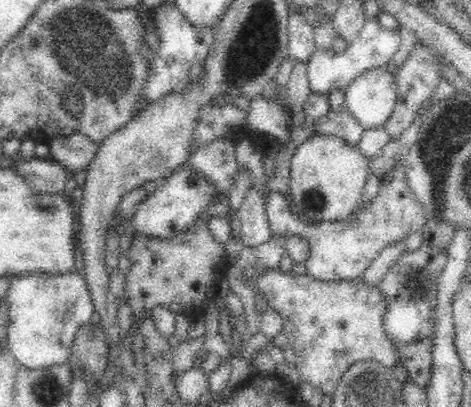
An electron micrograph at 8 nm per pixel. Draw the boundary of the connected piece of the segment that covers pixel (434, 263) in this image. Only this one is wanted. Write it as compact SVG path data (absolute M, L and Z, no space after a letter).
M424 242L412 252L404 252L400 258L396 258L388 272L378 280L376 290L382 296L382 302L386 302L388 308L384 314L384 332L394 342L396 348L408 346L412 342L428 342L430 348L436 346L438 338L438 284L440 276L446 268L448 252L444 252L442 246L436 246L432 242Z

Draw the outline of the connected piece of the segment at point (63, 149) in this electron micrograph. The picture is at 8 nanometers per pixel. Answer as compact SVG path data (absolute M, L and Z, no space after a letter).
M80 132L70 134L70 136L58 134L48 146L52 150L54 160L60 166L64 166L68 172L74 172L74 174L78 170L86 170L86 166L94 160L98 152L98 146Z

